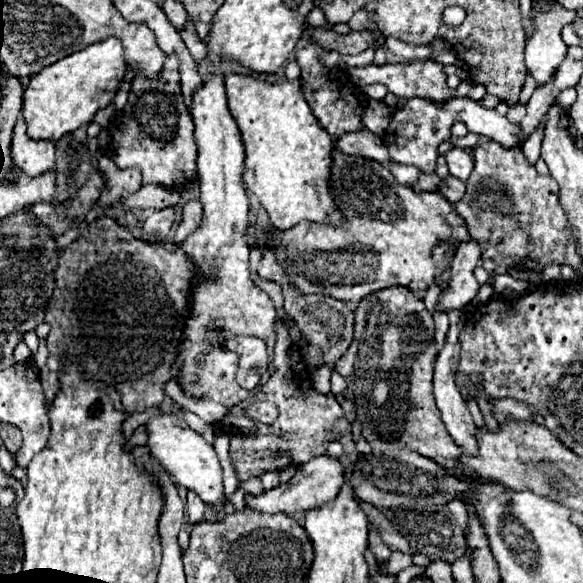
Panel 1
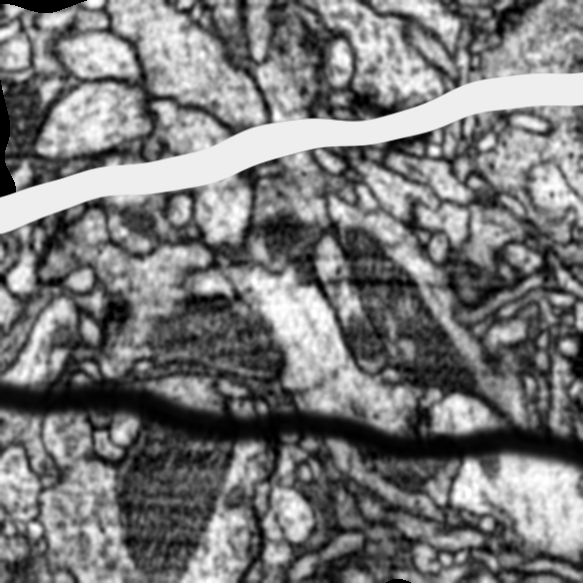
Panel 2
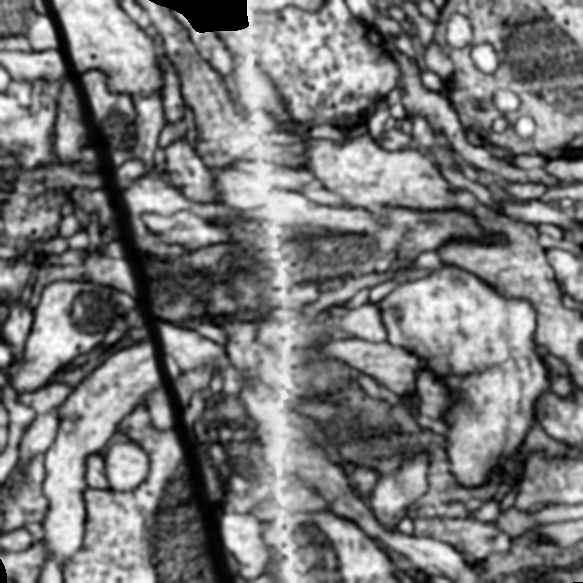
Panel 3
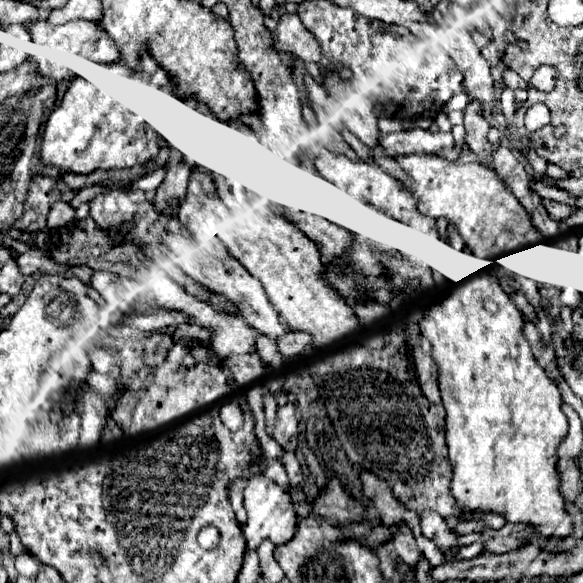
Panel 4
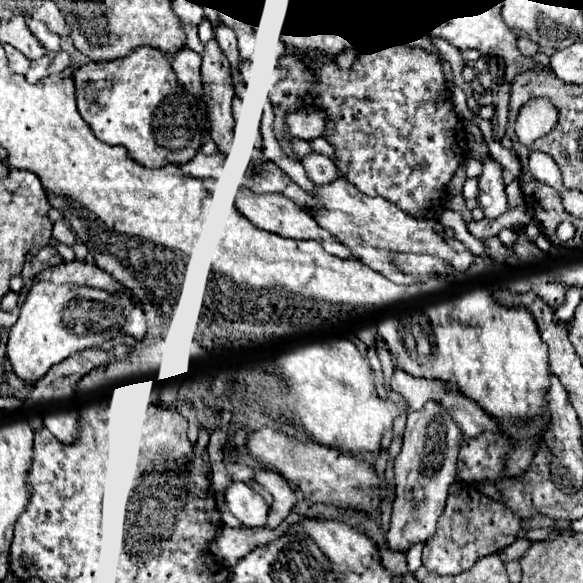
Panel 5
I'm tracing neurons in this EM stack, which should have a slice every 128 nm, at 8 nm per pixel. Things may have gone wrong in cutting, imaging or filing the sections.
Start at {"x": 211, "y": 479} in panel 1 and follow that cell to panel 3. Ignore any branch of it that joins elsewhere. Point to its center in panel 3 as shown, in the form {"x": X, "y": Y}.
{"x": 127, "y": 466}

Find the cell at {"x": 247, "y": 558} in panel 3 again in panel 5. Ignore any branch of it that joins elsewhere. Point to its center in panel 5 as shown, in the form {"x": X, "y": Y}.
{"x": 247, "y": 506}

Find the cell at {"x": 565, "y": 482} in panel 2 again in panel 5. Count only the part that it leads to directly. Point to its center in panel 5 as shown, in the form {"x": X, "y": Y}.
{"x": 497, "y": 358}

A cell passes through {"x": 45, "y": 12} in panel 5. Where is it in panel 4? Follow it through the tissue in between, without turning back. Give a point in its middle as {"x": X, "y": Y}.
{"x": 80, "y": 5}

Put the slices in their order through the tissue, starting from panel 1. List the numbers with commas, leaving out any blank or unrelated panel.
1, 2, 4, 3, 5

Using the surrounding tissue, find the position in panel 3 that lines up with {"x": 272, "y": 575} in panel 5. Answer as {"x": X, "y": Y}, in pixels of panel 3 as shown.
{"x": 259, "y": 582}

